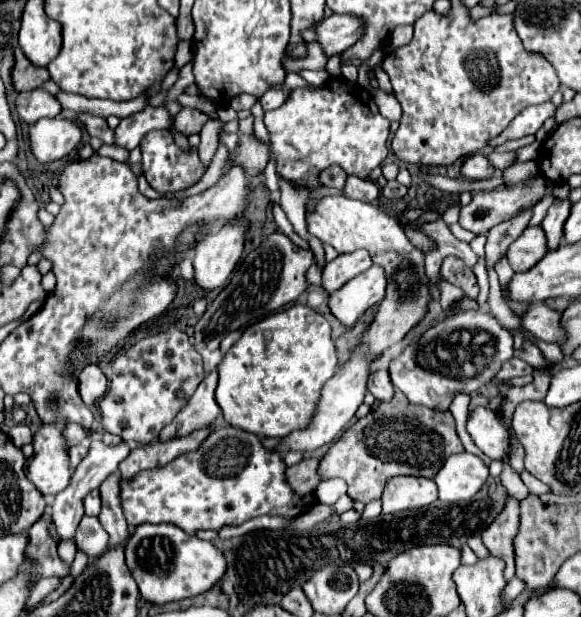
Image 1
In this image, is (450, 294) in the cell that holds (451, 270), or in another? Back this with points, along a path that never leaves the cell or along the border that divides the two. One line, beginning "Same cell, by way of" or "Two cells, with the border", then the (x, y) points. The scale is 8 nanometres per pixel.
Two cells, with the border (441, 278), (444, 278), (446, 281), (448, 281), (448, 283), (451, 283), (452, 285), (459, 287), (465, 293), (465, 295)

